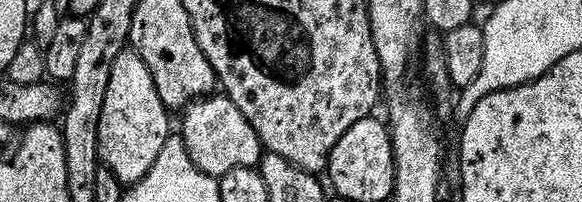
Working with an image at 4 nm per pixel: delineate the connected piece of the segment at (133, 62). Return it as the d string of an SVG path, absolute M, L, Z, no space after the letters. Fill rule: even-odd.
M124 49L113 61L112 72L107 72L106 83L107 79L104 104L98 113L99 154L124 185L133 185L146 177L170 138L169 112L160 100L150 69L136 51Z

